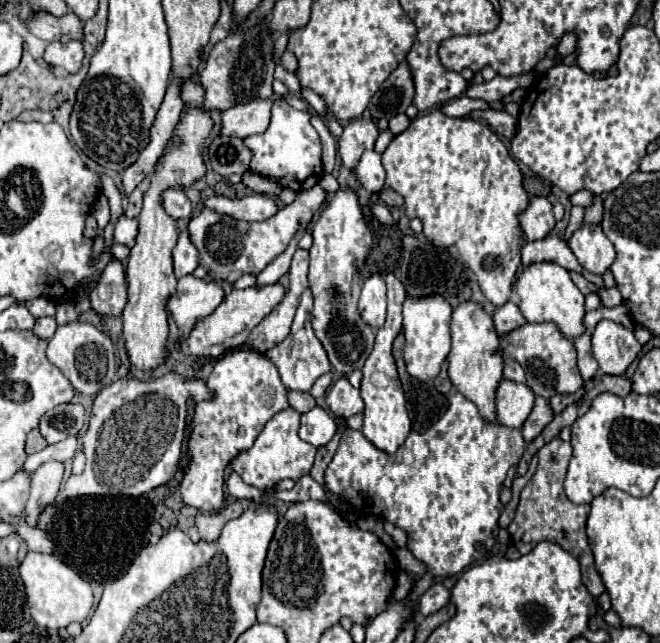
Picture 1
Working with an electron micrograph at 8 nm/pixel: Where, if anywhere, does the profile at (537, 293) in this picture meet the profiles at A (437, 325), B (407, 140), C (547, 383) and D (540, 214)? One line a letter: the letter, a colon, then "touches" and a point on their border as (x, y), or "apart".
A: apart
B: touches (514, 282)
C: touches (555, 325)
D: apart

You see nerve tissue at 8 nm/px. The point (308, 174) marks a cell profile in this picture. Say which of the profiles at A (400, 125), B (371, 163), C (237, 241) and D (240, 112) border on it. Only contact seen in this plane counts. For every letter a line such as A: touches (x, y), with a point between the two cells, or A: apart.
A: apart
B: apart
C: touches (309, 188)
D: touches (266, 127)

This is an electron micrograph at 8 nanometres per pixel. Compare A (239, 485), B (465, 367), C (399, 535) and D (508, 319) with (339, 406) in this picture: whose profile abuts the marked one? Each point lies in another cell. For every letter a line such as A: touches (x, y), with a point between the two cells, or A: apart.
A: apart
B: apart
C: apart
D: apart

